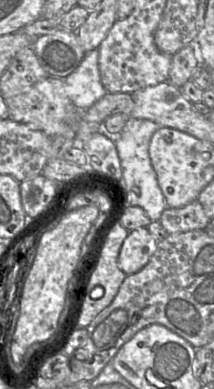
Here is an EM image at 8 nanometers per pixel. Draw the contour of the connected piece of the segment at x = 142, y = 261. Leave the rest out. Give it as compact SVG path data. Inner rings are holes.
M146 227L130 231L124 240L117 265L127 276L140 271L155 253L158 242Z

